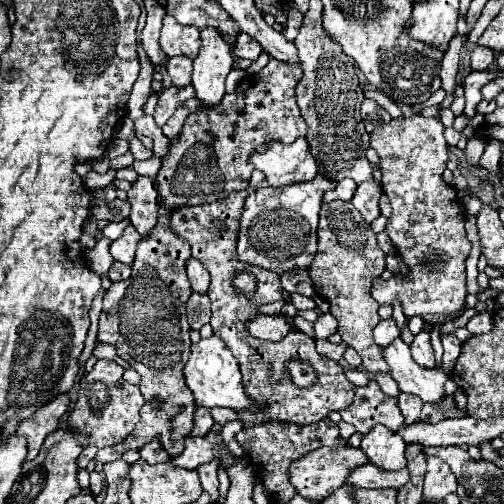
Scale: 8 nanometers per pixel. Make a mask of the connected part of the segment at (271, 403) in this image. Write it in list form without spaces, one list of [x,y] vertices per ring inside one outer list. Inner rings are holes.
[[[233,192],[225,196],[223,200],[209,202],[203,206],[185,206],[171,214],[171,228],[177,236],[185,238],[191,244],[191,252],[197,260],[205,264],[205,268],[211,274],[211,286],[207,290],[207,296],[211,298],[211,326],[215,336],[219,336],[233,356],[239,360],[241,374],[243,374],[243,386],[251,400],[257,404],[263,404],[261,412],[237,412],[239,420],[243,424],[247,422],[263,422],[263,420],[279,420],[279,422],[293,422],[293,424],[313,424],[319,420],[325,420],[329,412],[341,412],[353,402],[355,386],[345,378],[345,370],[339,362],[327,360],[315,350],[315,340],[307,334],[295,330],[287,334],[281,342],[263,342],[253,338],[245,324],[257,314],[257,308],[267,302],[281,300],[281,282],[279,276],[273,272],[267,272],[263,268],[251,266],[251,264],[239,264],[235,244],[239,236],[239,218],[243,212],[247,192]],[[239,272],[251,272],[255,276],[255,294],[253,298],[247,298],[237,292],[233,286],[233,278]],[[291,358],[309,360],[319,374],[319,382],[311,388],[297,388],[287,374],[285,364]]]

